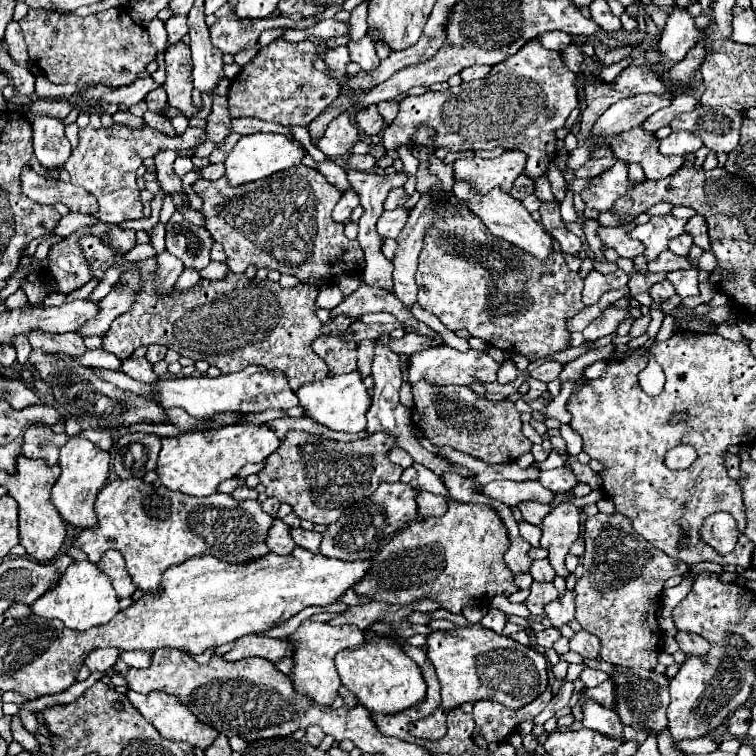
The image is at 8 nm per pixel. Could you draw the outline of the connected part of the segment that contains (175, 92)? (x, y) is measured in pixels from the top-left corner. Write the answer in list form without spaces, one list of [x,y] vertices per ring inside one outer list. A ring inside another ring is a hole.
[[[177,42],[167,48],[167,52],[165,52],[167,80],[165,80],[163,88],[167,90],[169,104],[179,108],[185,116],[197,114],[197,108],[191,102],[192,68],[191,50],[185,42]]]

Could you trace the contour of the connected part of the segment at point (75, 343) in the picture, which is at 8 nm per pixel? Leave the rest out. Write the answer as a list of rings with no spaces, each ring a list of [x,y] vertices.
[[[31,332],[29,344],[31,348],[39,348],[43,352],[61,352],[67,356],[81,356],[85,352],[85,344],[79,332],[67,332],[59,336],[47,336],[47,332]]]

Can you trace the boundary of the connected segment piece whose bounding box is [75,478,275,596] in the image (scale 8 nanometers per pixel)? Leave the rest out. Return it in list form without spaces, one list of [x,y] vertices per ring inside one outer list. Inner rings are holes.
[[[139,478],[131,480],[111,480],[107,482],[101,492],[97,494],[95,502],[95,514],[99,520],[97,530],[83,530],[79,538],[75,540],[75,548],[83,550],[89,558],[89,562],[99,564],[103,558],[103,552],[109,548],[119,550],[127,562],[127,572],[131,574],[135,586],[143,594],[159,596],[161,592],[161,576],[163,572],[173,566],[181,564],[193,556],[219,556],[219,560],[227,560],[229,564],[243,564],[243,560],[255,560],[255,556],[267,556],[271,550],[267,548],[267,532],[275,518],[263,512],[259,500],[235,500],[231,494],[211,494],[205,498],[187,496],[183,492],[171,492],[163,486],[153,488],[151,484],[141,482]]]

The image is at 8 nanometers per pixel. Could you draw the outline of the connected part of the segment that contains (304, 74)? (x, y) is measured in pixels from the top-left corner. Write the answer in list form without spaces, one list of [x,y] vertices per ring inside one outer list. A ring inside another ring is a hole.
[[[273,40],[269,46],[261,48],[257,56],[247,62],[239,76],[231,82],[229,88],[229,112],[233,118],[249,116],[269,122],[287,124],[301,124],[307,126],[315,120],[337,96],[339,96],[339,82],[319,70],[313,68],[313,58],[317,54],[317,46],[311,40],[303,42],[283,42]]]

